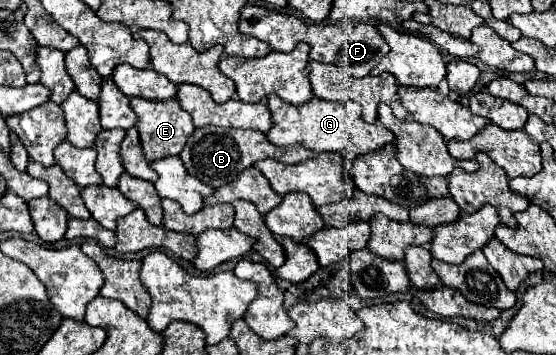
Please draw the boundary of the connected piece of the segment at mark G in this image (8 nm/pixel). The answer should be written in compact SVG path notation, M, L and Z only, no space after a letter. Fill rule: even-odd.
M270 95L266 105L272 111L272 129L268 131L268 139L278 147L290 147L296 143L302 143L308 149L314 149L318 153L322 151L350 151L354 155L368 155L374 153L390 143L394 143L394 133L390 133L380 123L366 123L362 121L362 109L358 103L352 101L324 101L314 97L310 103L294 107L286 101L282 101L278 95Z

